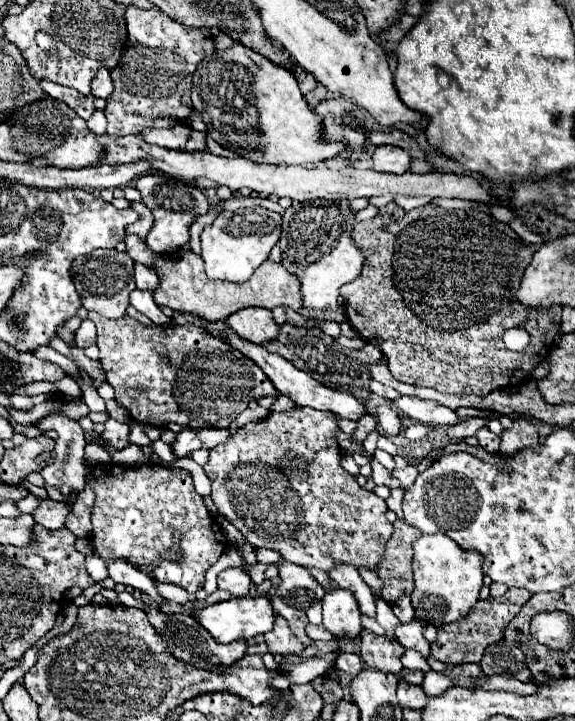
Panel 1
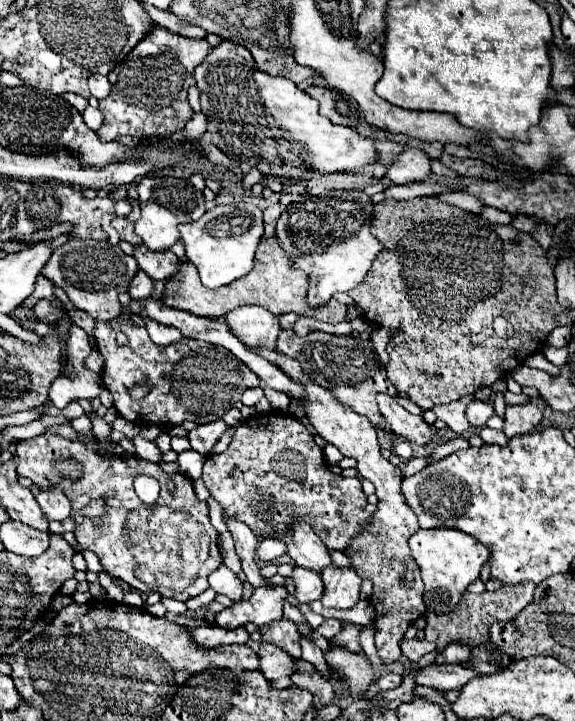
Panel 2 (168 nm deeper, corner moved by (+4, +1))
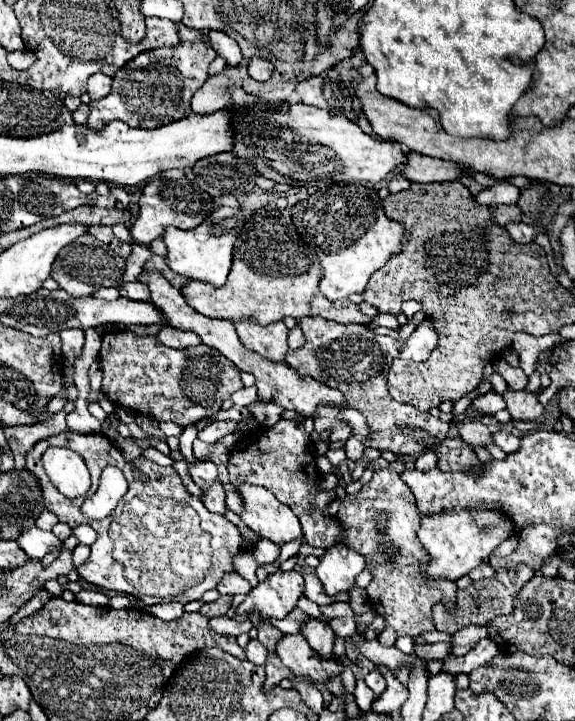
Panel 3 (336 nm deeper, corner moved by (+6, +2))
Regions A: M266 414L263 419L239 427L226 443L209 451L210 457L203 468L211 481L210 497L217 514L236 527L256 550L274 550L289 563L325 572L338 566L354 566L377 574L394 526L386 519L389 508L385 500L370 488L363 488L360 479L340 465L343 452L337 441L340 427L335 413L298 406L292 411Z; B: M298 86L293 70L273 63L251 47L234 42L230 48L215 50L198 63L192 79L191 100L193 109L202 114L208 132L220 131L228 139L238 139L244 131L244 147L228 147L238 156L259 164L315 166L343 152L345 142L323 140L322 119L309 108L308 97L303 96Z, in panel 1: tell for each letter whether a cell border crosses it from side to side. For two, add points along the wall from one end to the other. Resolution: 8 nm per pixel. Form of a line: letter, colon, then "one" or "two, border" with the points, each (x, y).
A: one
B: one

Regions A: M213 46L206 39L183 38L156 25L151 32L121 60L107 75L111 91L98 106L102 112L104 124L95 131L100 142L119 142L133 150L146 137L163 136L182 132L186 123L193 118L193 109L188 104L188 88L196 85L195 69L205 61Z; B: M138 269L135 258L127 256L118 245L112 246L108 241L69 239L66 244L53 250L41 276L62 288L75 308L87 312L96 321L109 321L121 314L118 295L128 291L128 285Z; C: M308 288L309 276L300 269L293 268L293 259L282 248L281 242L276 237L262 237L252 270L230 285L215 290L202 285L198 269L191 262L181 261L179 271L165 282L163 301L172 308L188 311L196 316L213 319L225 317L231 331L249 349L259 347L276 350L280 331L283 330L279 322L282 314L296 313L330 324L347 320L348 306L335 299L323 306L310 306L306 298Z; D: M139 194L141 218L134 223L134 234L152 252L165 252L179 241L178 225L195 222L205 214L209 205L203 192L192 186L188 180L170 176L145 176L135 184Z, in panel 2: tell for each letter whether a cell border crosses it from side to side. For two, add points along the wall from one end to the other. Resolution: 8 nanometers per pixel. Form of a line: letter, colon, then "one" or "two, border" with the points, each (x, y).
A: one
B: one
C: two, border (278, 316), (261, 305), (244, 304), (232, 309), (225, 317)
D: one

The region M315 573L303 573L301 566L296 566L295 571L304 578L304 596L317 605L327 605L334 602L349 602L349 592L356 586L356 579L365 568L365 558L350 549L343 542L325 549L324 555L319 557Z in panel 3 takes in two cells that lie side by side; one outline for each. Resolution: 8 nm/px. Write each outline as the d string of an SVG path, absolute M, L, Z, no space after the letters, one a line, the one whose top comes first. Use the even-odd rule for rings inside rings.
M341 541L337 545L325 549L324 555L319 557L319 564L315 568L315 575L322 582L323 589L327 595L332 597L340 593L350 592L356 586L356 579L365 568L365 558L347 545L343 545Z
M296 566L295 571L301 573L301 576L304 578L304 596L308 597L310 601L317 603L317 605L327 605L334 602L349 602L349 592L340 593L336 596L330 597L324 591L322 582L315 573L303 573L301 566Z

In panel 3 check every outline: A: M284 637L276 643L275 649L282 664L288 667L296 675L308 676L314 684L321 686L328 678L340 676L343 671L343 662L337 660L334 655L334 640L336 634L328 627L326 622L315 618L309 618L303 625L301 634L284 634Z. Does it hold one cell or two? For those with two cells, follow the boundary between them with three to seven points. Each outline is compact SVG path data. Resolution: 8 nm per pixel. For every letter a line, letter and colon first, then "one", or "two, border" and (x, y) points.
A: two, border (301, 634), (317, 654), (323, 657), (334, 658)

